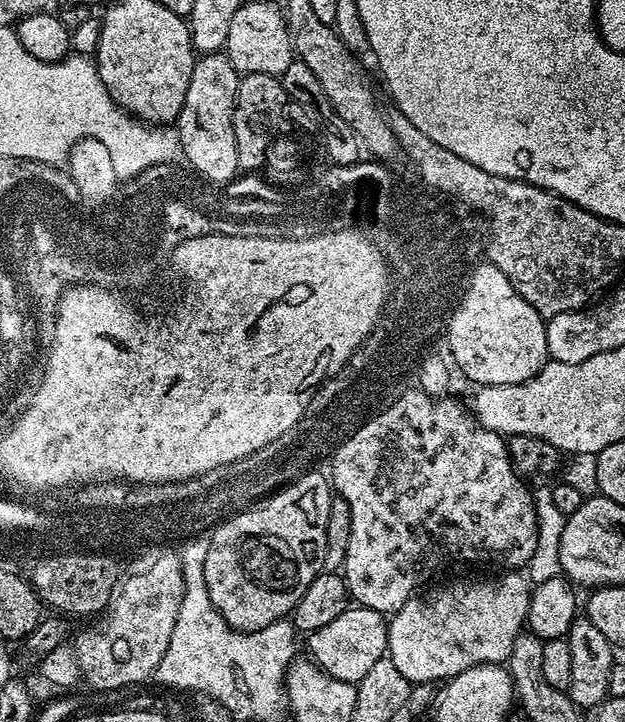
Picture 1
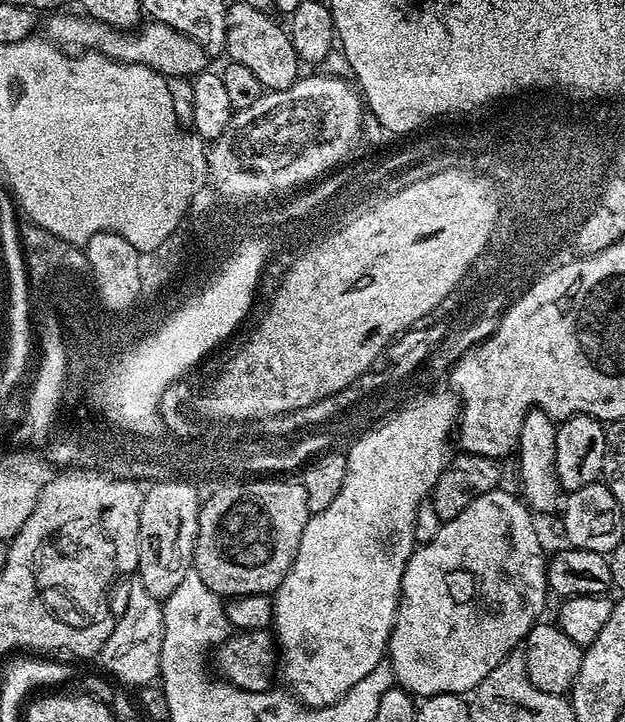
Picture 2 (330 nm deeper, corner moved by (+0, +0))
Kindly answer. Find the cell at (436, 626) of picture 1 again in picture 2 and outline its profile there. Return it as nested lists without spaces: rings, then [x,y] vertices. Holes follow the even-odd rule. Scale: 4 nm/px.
[[[504,491],[487,492],[474,498],[474,502],[470,502],[470,506],[466,506],[466,510],[462,510],[462,514],[458,514],[458,518],[443,521],[433,540],[419,545],[406,562],[406,570],[402,574],[402,586],[400,587],[400,605],[396,611],[396,621],[392,627],[392,633],[388,639],[386,660],[392,665],[395,683],[405,692],[412,693],[413,697],[427,698],[443,692],[471,693],[472,689],[482,682],[482,678],[486,678],[486,674],[490,674],[490,670],[494,670],[494,666],[498,666],[498,662],[502,662],[523,645],[525,638],[528,637],[528,631],[541,619],[540,611],[544,608],[544,599],[550,596],[546,552],[544,556],[544,548],[540,545],[540,536],[536,533],[536,524],[532,521],[534,516],[528,505],[519,495],[511,496],[510,493]]]

